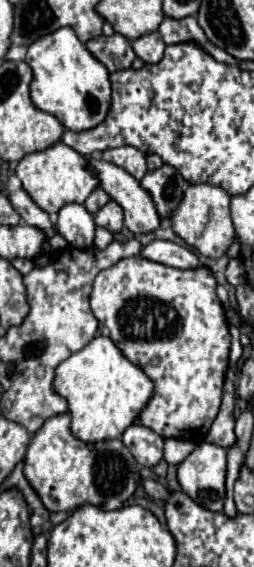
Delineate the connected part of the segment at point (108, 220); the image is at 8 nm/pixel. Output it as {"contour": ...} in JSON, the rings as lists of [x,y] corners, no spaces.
{"contour":[[[110,200],[110,202],[94,216],[94,222],[96,222],[98,226],[108,228],[110,232],[120,232],[122,226],[124,226],[124,212],[122,212],[122,208],[120,208],[114,200]]]}

